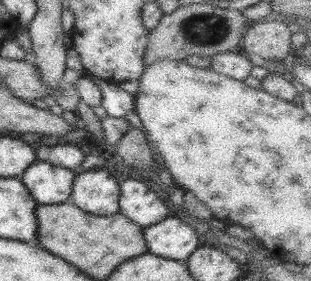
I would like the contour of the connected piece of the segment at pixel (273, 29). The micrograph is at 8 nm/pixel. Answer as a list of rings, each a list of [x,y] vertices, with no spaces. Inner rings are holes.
[[[273,16],[265,22],[252,23],[249,28],[244,36],[246,53],[279,62],[292,53],[290,21]]]

